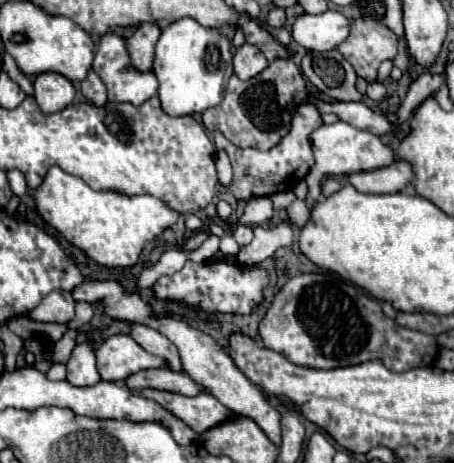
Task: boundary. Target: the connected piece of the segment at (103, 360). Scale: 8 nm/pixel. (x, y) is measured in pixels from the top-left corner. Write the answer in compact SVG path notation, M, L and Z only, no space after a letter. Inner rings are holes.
M113 335L107 338L107 341L99 345L95 355L103 381L123 381L143 369L167 367L167 361L147 353L133 341L131 335Z

